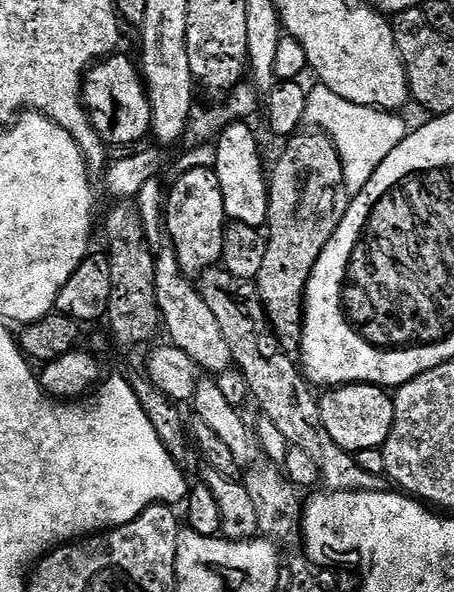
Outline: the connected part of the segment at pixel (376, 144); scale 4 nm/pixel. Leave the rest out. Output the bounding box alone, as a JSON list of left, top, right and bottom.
[305,85,411,196]

